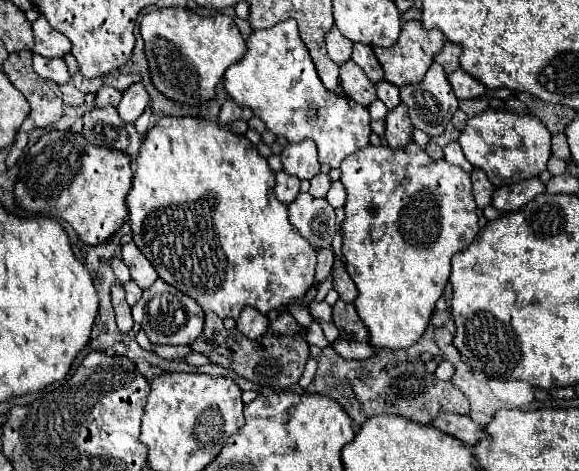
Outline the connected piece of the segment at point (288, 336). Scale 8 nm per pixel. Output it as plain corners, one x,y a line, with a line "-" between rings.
282,312
268,328
268,332
258,338
250,340
240,334
236,328
226,330
222,318
216,314
206,314
202,334
190,344
194,352
204,354
212,364
224,366
234,370
238,376
250,380
256,386
270,386
274,390
284,390
300,380
304,374
306,360
310,356
310,346
306,342
306,328
302,328
288,312

